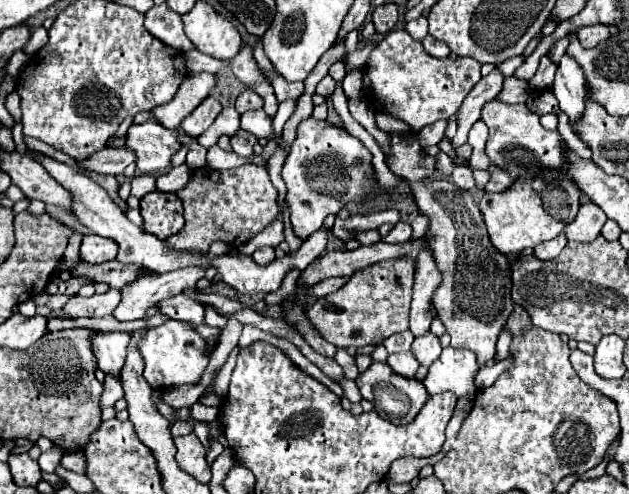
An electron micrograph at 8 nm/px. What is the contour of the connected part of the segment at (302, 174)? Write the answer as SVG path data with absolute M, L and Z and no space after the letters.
M308 117L298 125L292 151L282 167L282 179L288 187L290 221L300 239L308 239L310 233L318 231L328 215L336 215L350 203L366 205L378 195L370 151L344 127L332 127L326 119Z

